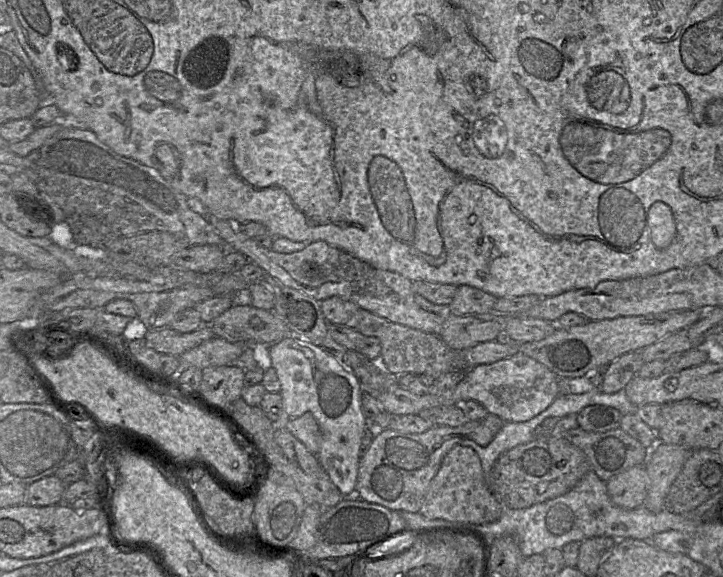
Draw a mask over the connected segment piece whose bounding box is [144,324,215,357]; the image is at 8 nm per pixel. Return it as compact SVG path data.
M204 324L190 333L180 333L170 328L148 330L144 339L158 353L179 357L184 352L214 337L210 325Z

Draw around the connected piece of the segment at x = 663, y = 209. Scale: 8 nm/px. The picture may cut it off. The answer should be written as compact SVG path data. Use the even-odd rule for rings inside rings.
M661 202L653 204L647 222L654 245L660 249L668 247L676 236L676 222L671 209Z

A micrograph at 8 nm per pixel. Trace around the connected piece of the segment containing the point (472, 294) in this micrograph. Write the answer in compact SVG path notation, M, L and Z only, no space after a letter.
M458 286L453 301L449 305L449 313L456 316L477 315L494 312L497 298L480 289Z

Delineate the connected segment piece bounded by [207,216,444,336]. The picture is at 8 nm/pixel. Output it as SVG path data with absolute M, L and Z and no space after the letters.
M209 217L211 225L224 240L228 248L245 255L248 261L282 284L322 301L336 296L351 301L359 307L383 317L426 333L439 336L444 316L428 312L414 301L412 281L392 271L381 270L359 260L351 254L333 247L325 241L309 243L304 249L293 253L278 253L259 246L254 239L234 231L235 220L220 220Z

